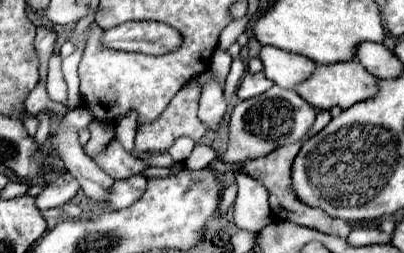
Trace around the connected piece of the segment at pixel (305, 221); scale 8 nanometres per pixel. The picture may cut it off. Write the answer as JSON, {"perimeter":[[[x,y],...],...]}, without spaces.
{"perimeter":[[[303,141],[299,145],[285,145],[265,157],[259,157],[259,159],[253,159],[249,163],[243,165],[243,171],[247,175],[255,175],[257,181],[261,181],[267,191],[269,191],[269,203],[271,203],[271,211],[273,211],[273,217],[275,219],[285,219],[285,221],[293,221],[297,225],[303,225],[303,227],[311,227],[311,229],[317,229],[321,233],[327,233],[327,235],[337,235],[337,237],[347,237],[351,233],[351,225],[347,221],[341,221],[341,219],[333,219],[329,217],[327,213],[323,213],[321,209],[313,209],[305,203],[301,203],[297,199],[297,195],[293,193],[291,189],[291,179],[289,179],[289,173],[291,173],[291,163],[299,151],[299,147],[303,145]]]}

